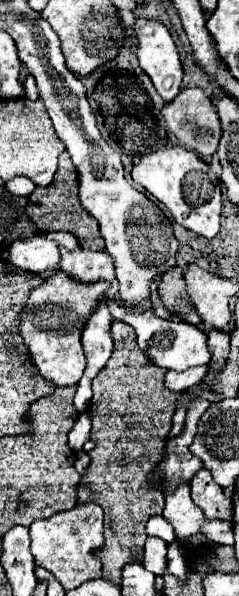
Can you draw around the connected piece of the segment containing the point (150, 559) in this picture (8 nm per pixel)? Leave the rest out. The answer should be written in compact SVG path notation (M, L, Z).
M147 537L143 551L145 551L143 567L155 575L163 575L167 567L167 543L157 537Z

